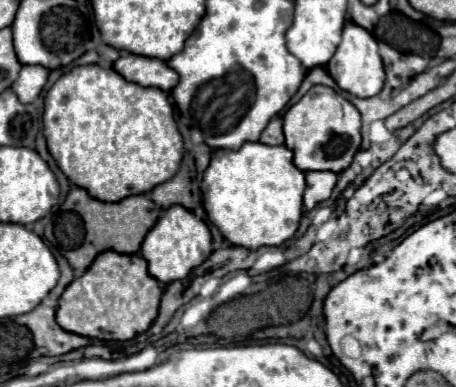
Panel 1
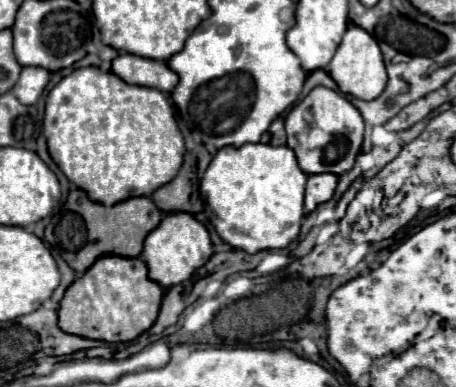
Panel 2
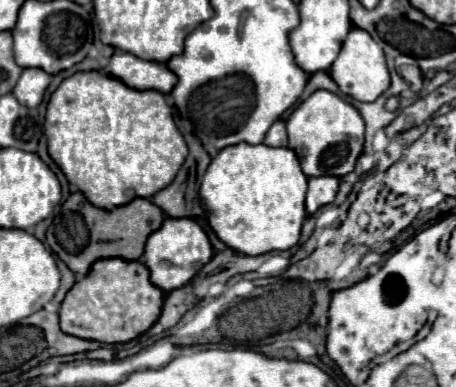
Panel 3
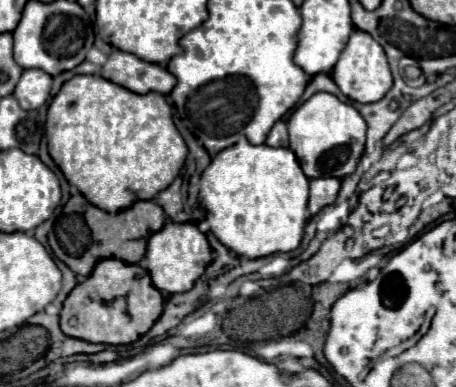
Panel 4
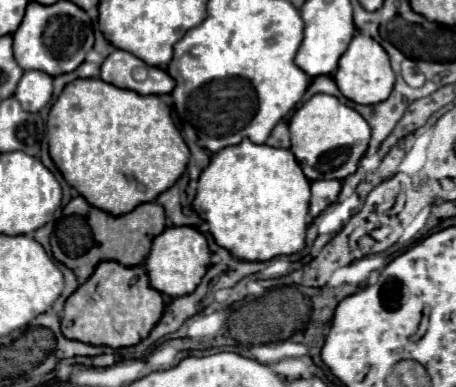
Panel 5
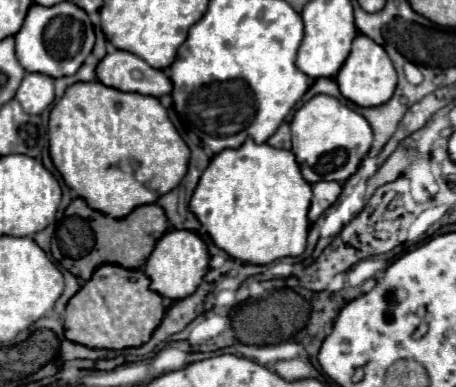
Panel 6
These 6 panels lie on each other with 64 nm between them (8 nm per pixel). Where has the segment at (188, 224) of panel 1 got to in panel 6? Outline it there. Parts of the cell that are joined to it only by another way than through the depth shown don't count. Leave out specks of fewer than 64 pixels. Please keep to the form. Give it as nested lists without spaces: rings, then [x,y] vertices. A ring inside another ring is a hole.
[[[168,230],[152,250],[150,258],[144,264],[144,272],[150,278],[150,288],[160,296],[170,300],[180,300],[190,296],[202,282],[204,274],[208,272],[208,248],[204,240],[192,230]]]

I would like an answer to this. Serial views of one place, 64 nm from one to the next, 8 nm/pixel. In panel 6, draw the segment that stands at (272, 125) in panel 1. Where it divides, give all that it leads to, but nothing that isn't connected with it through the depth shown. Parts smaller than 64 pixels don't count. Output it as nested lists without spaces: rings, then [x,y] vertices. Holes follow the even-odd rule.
[[[284,122],[280,124],[280,128],[268,138],[268,144],[274,148],[284,148],[290,150],[290,126]]]

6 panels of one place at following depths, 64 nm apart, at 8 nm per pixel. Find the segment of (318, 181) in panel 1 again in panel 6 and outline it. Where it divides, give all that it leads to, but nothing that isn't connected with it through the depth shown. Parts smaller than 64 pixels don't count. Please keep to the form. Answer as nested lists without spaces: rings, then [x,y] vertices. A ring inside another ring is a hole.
[[[320,182],[320,184],[312,184],[312,206],[308,212],[308,218],[314,222],[318,220],[318,216],[336,202],[336,198],[342,192],[342,184],[340,182]]]

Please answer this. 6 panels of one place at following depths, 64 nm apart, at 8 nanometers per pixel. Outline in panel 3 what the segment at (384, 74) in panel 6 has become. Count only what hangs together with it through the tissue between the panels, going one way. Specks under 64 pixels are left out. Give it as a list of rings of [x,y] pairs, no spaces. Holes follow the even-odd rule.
[[[352,28],[348,32],[338,58],[332,62],[328,72],[346,96],[352,96],[360,102],[374,102],[390,86],[390,74],[386,68],[382,48],[372,40],[372,36],[368,32],[364,32],[360,28]]]

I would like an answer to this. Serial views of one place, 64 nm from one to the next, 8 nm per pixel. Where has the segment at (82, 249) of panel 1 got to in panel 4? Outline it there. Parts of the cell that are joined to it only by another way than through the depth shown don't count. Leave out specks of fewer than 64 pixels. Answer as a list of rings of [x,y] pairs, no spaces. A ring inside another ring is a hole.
[[[74,194],[66,202],[64,212],[66,214],[72,214],[72,212],[82,214],[84,220],[86,220],[86,224],[88,224],[88,228],[92,228],[92,246],[82,256],[70,256],[64,250],[58,250],[58,246],[54,246],[54,254],[76,274],[78,280],[84,280],[92,272],[94,264],[98,260],[102,260],[102,258],[118,258],[118,260],[130,262],[130,264],[140,262],[140,258],[146,252],[148,238],[154,232],[158,232],[164,226],[164,222],[166,222],[164,210],[156,202],[152,202],[152,200],[138,200],[136,204],[132,204],[130,208],[126,208],[124,212],[108,214],[108,212],[104,212],[104,210],[88,204],[88,200],[82,194]]]

